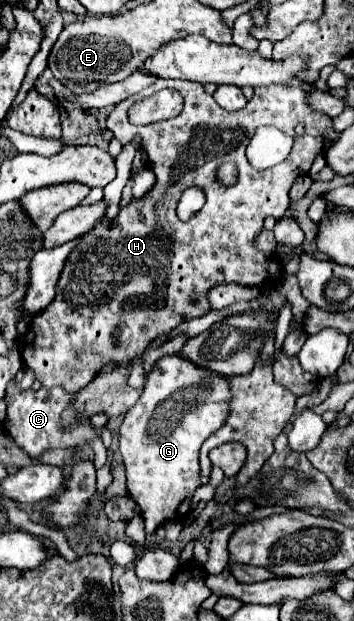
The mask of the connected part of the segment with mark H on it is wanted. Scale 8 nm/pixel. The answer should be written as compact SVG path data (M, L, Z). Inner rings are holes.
M157 80L145 90L141 90L137 96L127 98L117 104L109 116L107 116L107 130L113 132L113 136L125 146L131 144L135 136L143 138L141 146L147 152L149 168L155 172L155 186L143 196L143 198L131 198L131 202L123 208L119 208L117 218L111 222L105 216L83 236L79 236L77 246L67 256L63 272L57 282L55 298L53 302L41 312L39 316L33 316L27 328L27 334L19 338L19 350L23 364L33 370L35 380L39 380L43 386L61 386L65 392L79 392L85 388L95 376L101 374L101 370L107 364L113 364L115 368L121 364L129 364L133 356L145 352L145 348L159 336L169 334L175 326L181 322L201 318L205 316L211 306L207 292L219 284L241 284L241 286L263 286L271 278L271 256L255 248L255 238L263 230L263 220L267 216L281 218L283 212L289 208L289 190L291 184L297 180L297 176L303 176L309 172L313 158L317 154L323 154L329 150L329 144L337 140L337 134L333 132L331 118L315 112L305 102L307 92L299 86L255 86L253 98L247 102L247 106L241 112L223 112L213 100L211 94L203 90L199 82L187 82L187 80ZM161 88L173 88L181 92L185 98L185 108L181 116L149 126L131 126L127 120L127 110L132 102L137 102L147 95L159 92ZM297 124L305 126L305 136L293 136L293 130ZM259 126L277 126L281 132L289 134L293 138L291 154L285 162L269 168L269 170L255 170L247 156L245 148ZM221 162L235 162L239 168L239 182L233 188L221 188L215 180L215 168ZM199 184L199 188L205 192L207 202L203 210L195 214L195 218L181 222L175 214L179 196L185 188ZM191 296L197 296L199 302L191 302Z

